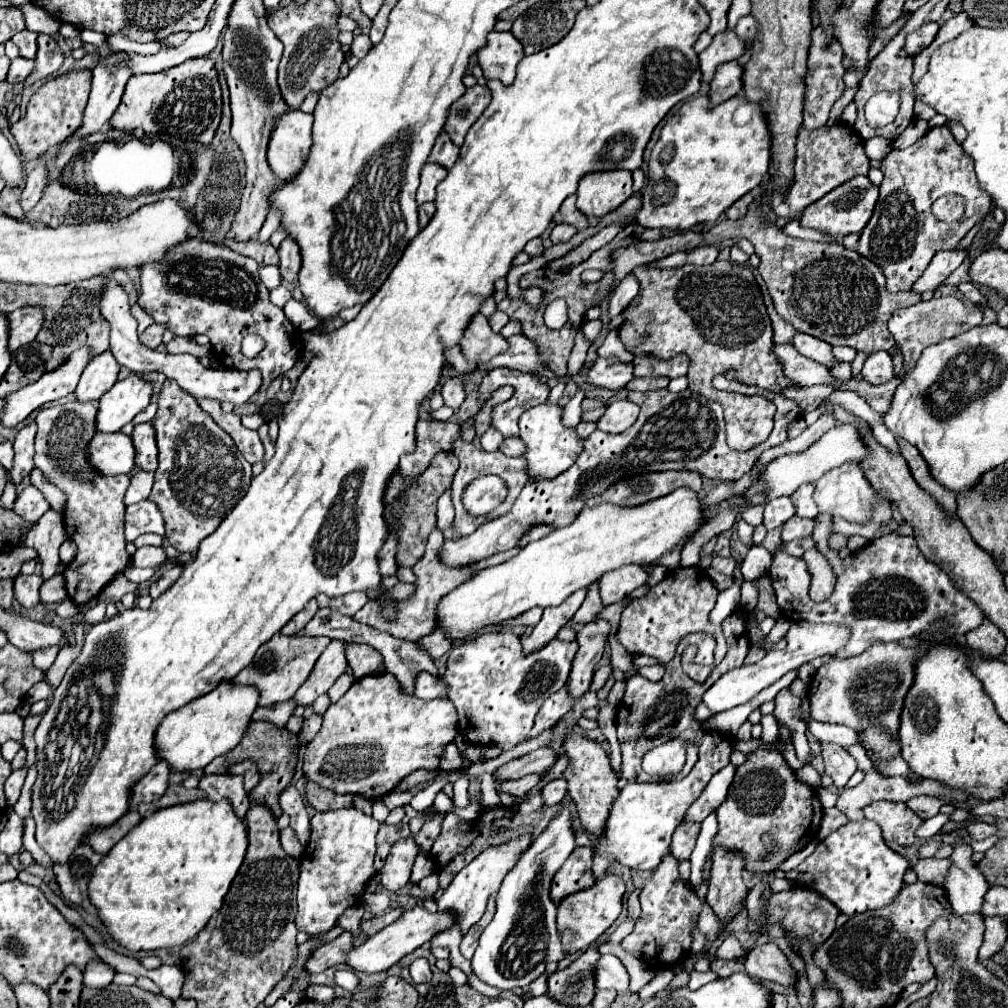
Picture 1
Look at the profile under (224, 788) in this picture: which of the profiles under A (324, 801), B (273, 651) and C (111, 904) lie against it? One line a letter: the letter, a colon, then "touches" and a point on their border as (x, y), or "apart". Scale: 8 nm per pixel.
A: apart
B: apart
C: touches (230, 805)

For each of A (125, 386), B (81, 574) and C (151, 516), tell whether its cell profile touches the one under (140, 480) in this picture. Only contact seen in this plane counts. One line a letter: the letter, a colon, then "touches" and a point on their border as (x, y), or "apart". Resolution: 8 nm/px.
A: apart
B: touches (126, 490)
C: touches (137, 502)

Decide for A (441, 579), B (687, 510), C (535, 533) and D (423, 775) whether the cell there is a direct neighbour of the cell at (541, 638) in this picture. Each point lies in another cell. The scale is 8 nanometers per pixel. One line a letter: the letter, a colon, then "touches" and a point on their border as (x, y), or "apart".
A: apart
B: touches (566, 598)
C: apart
D: apart

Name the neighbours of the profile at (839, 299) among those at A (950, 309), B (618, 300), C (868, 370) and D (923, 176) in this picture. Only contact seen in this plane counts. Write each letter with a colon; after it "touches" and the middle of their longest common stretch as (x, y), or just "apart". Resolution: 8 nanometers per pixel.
A: touches (889, 315)
B: touches (621, 281)
C: touches (878, 350)
D: touches (883, 272)

